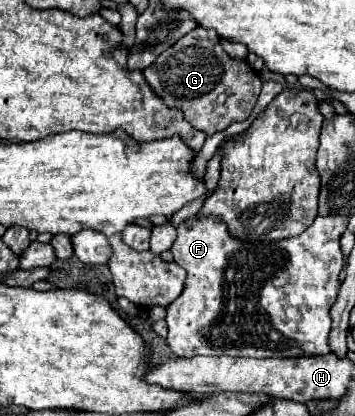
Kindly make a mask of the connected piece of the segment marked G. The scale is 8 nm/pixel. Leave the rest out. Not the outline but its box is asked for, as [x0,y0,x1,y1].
[145,27,261,137]

